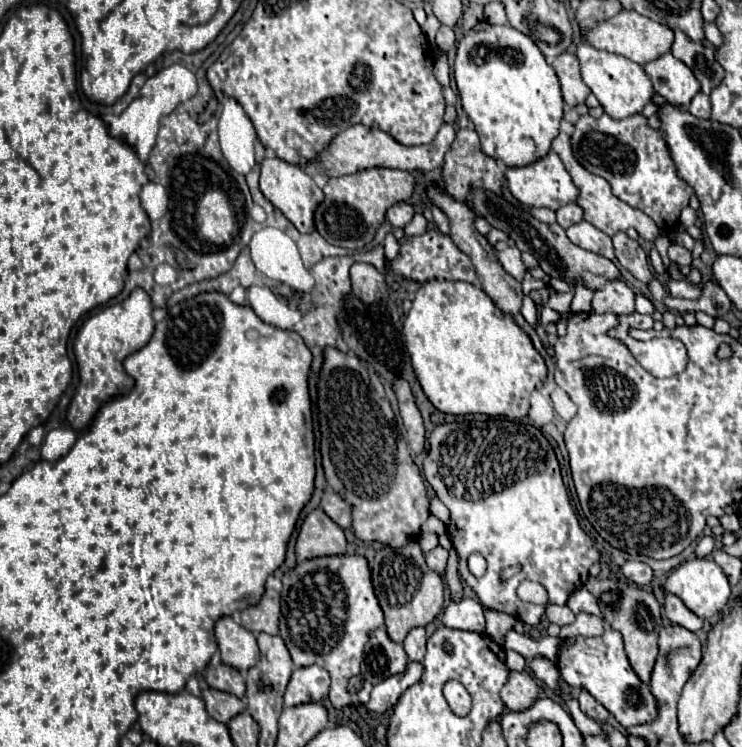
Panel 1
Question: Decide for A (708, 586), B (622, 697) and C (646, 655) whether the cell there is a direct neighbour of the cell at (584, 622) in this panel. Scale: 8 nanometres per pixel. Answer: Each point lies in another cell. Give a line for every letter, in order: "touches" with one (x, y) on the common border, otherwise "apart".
A: apart
B: touches (584, 635)
C: touches (603, 619)

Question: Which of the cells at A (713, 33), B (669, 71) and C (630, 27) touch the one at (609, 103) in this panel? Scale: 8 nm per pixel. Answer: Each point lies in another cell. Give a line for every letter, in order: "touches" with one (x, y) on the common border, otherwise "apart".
A: apart
B: touches (649, 79)
C: touches (613, 53)

